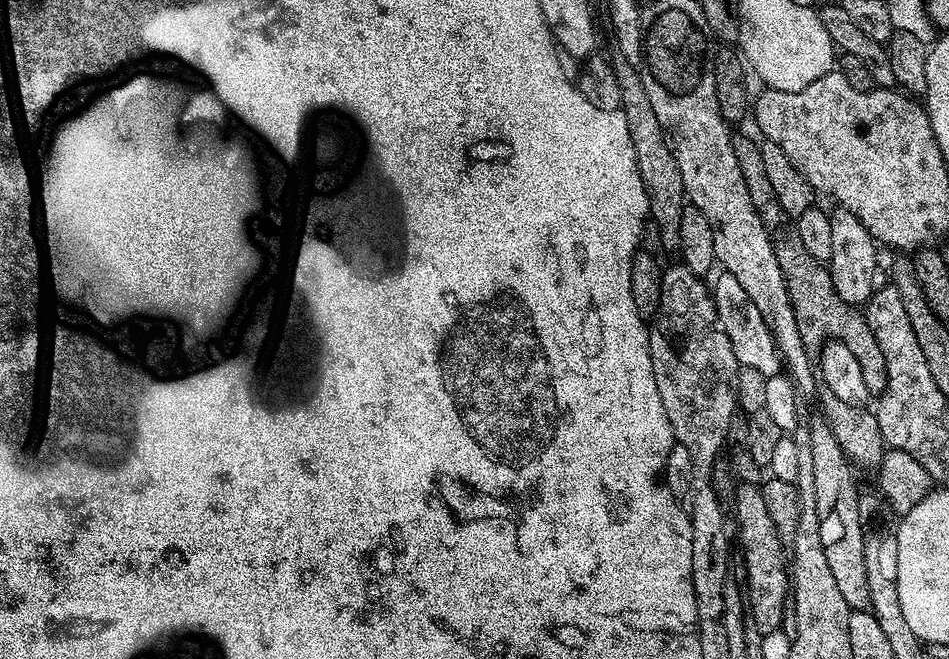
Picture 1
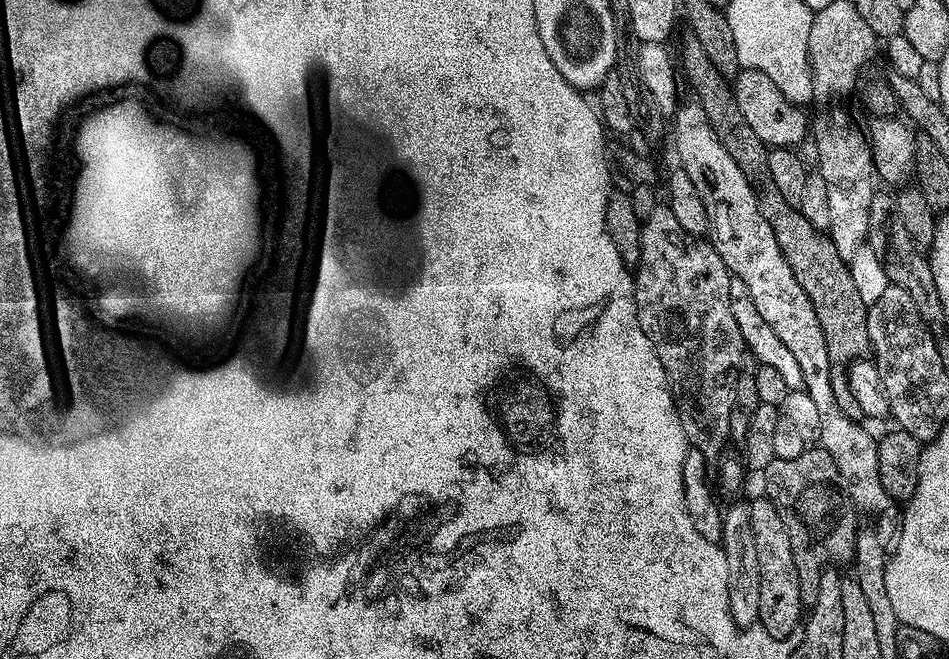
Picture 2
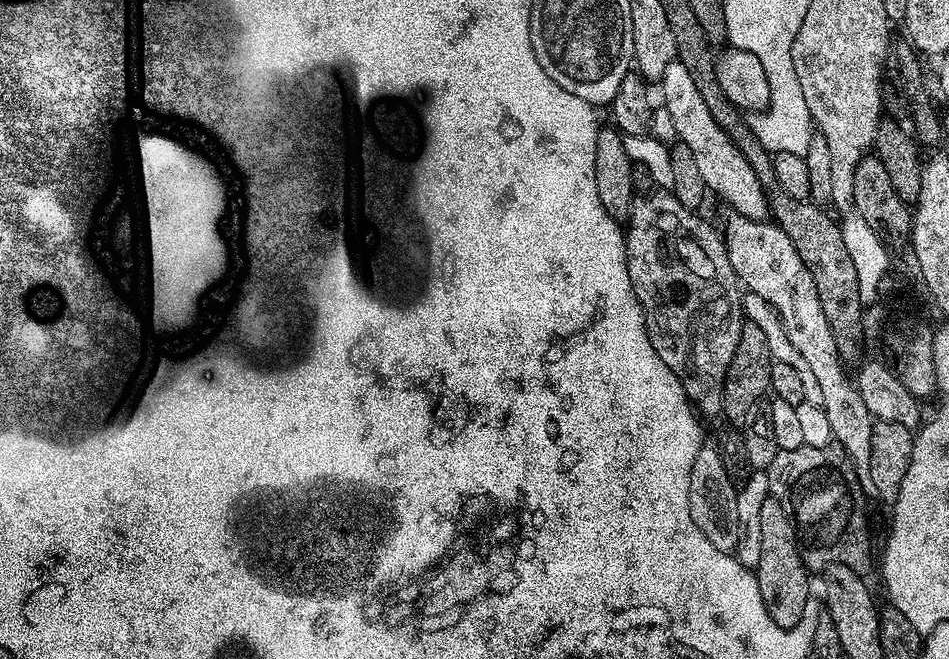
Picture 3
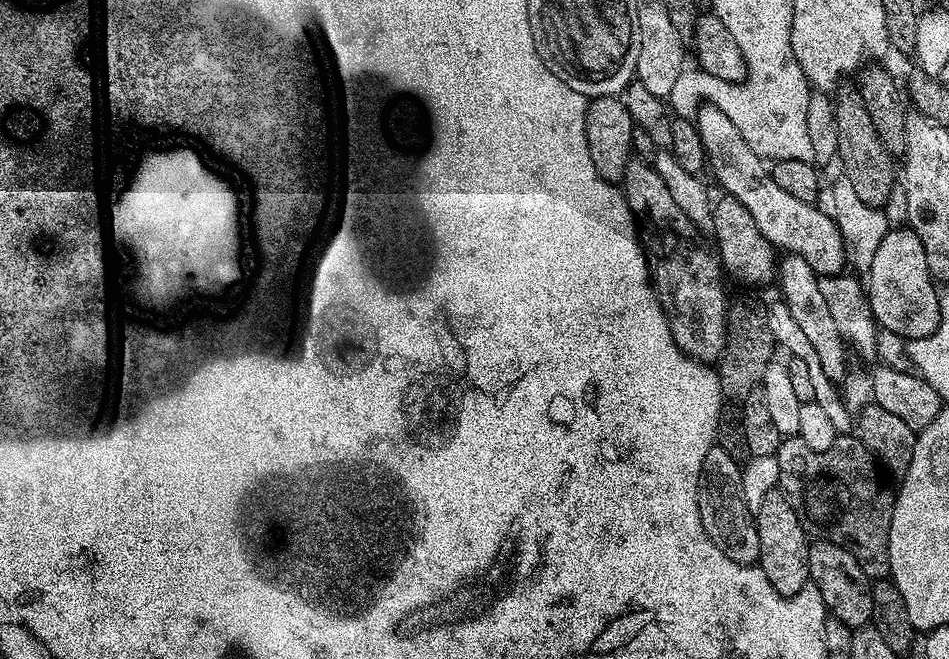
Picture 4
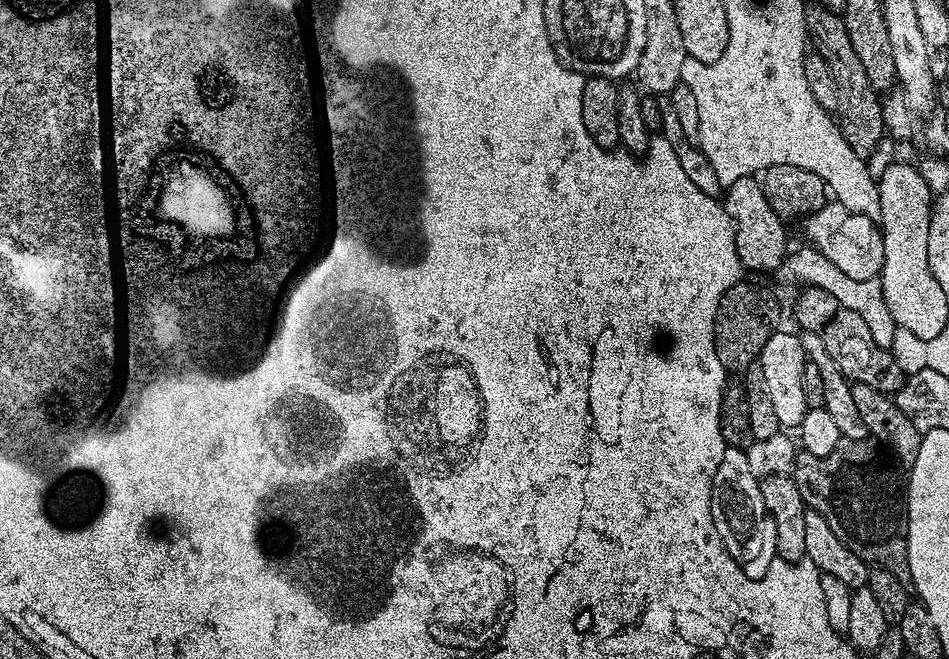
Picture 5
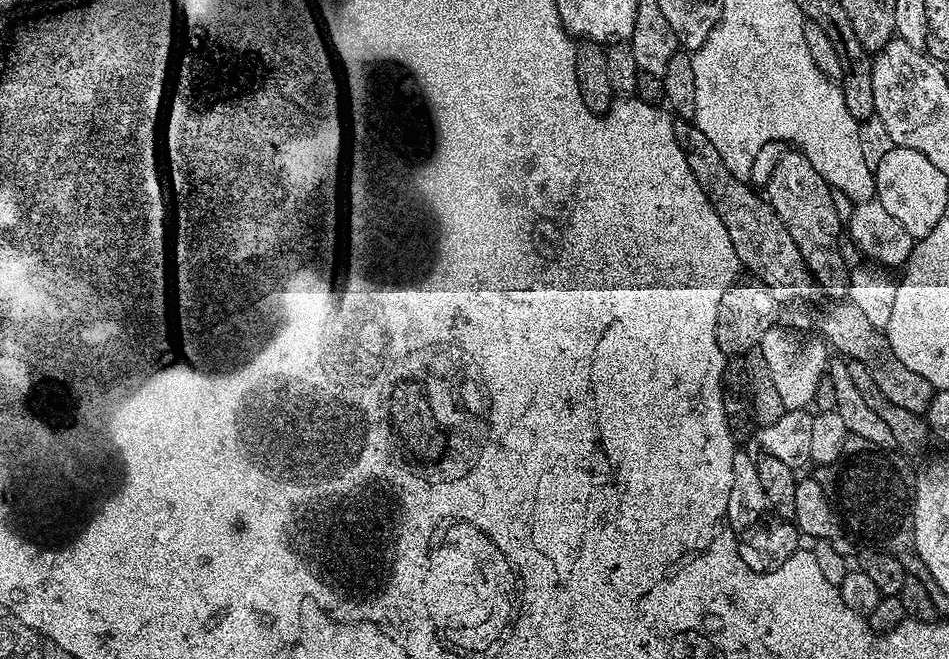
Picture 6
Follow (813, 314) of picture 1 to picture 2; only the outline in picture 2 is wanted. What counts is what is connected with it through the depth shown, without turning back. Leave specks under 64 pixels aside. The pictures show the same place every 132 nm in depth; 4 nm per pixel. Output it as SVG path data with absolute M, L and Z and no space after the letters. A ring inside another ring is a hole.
M689 35L687 39L680 56L678 52L678 62L682 67L683 79L684 76L688 79L688 84L692 87L691 95L700 103L702 110L706 110L706 118L710 118L710 126L714 130L714 134L718 134L722 146L726 146L730 158L734 158L734 162L738 162L738 170L742 170L742 174L746 174L746 182L750 182L756 195L758 210L762 210L762 218L766 218L766 222L770 222L770 226L774 230L774 238L778 238L778 250L782 250L786 262L790 262L790 270L794 270L794 278L798 278L798 286L802 286L802 290L806 290L806 298L810 298L810 306L814 306L814 314L818 314L818 322L822 326L822 334L826 338L826 350L832 367L830 382L834 386L834 402L838 402L842 414L846 414L852 420L860 420L862 416L860 407L857 406L854 394L851 393L848 385L848 365L853 360L867 359L871 355L872 343L868 329L868 305L862 302L858 289L854 287L854 278L848 269L849 263L840 257L827 232L819 232L817 228L810 226L810 222L806 222L806 218L802 218L799 208L790 206L790 202L786 202L786 198L782 198L782 194L778 194L778 185L775 184L774 177L770 175L769 145L764 144L762 138L758 138L758 134L754 134L754 130L746 123L742 109L738 106L738 102L734 102L729 77L718 74L718 69L714 67L714 62L710 62L706 50L702 50L702 42L698 42L698 38L694 35Z

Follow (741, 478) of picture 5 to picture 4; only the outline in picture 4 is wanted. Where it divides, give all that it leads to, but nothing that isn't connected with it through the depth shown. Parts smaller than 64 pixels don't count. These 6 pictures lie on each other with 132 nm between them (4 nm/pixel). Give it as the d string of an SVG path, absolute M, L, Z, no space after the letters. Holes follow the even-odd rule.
M721 446L712 447L702 462L700 475L703 480L703 494L698 498L701 527L706 530L709 543L718 546L725 559L745 566L759 561L760 547L755 517L745 504L742 494L742 468Z

